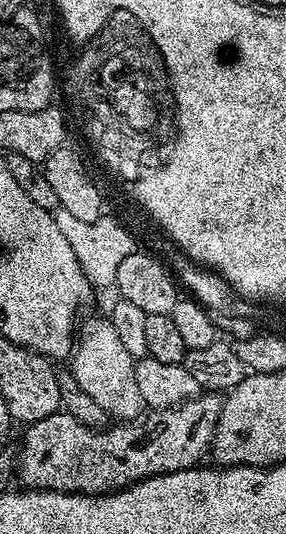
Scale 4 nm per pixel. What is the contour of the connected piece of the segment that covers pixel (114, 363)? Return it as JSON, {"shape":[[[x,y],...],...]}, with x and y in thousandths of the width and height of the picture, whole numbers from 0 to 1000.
{"shape":[[[315,592],[294,599],[283,601],[266,642],[238,674],[238,695],[294,736],[357,760],[402,788],[483,785],[500,777],[510,755],[503,745],[490,745],[490,728],[476,723],[476,669],[448,663],[430,637],[406,627],[406,610],[392,610],[381,597],[357,594],[353,599],[343,592]]]}

